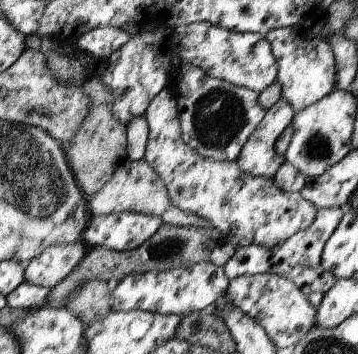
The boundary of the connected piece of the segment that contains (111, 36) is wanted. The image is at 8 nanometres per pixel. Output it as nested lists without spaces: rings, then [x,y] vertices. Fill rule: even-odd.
[[[112,27],[95,28],[83,37],[76,37],[74,42],[79,50],[95,56],[97,59],[107,59],[120,47],[123,47],[135,35],[123,29]]]

